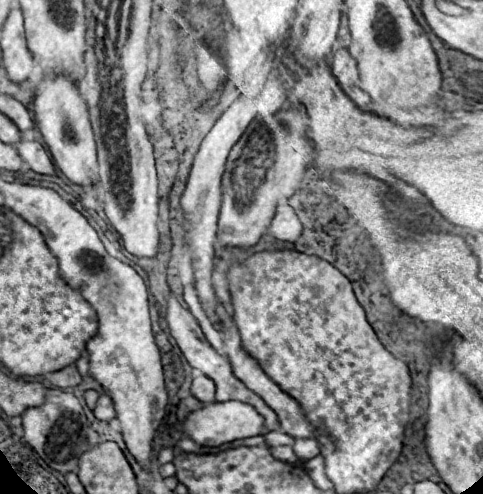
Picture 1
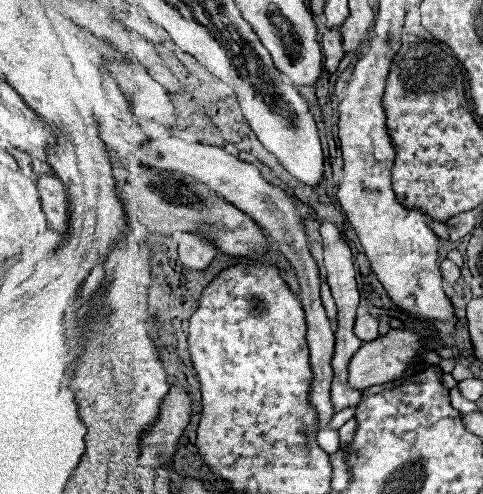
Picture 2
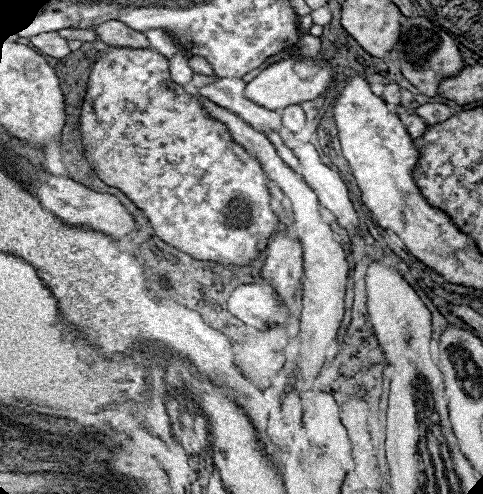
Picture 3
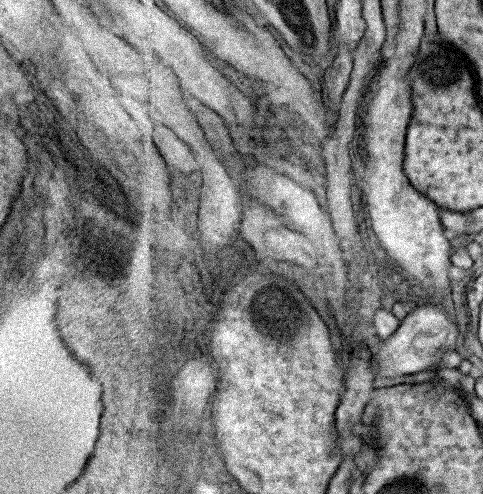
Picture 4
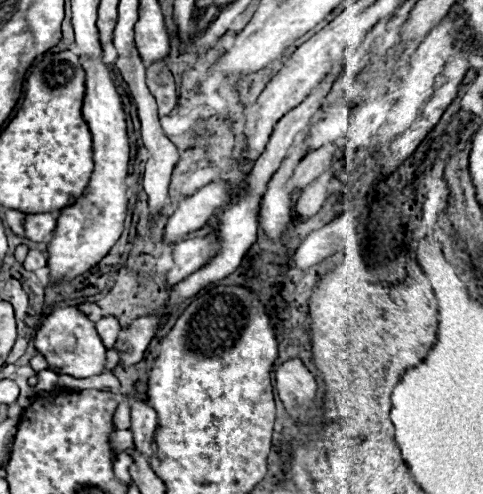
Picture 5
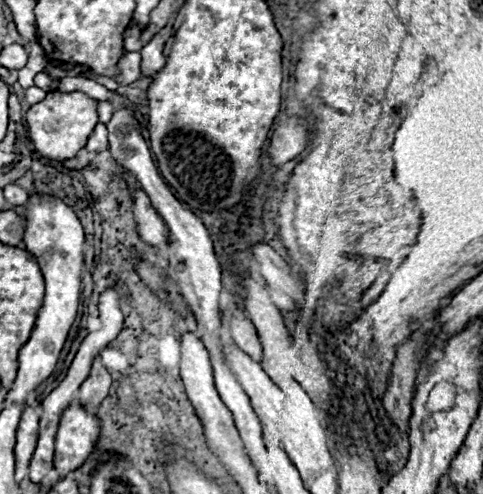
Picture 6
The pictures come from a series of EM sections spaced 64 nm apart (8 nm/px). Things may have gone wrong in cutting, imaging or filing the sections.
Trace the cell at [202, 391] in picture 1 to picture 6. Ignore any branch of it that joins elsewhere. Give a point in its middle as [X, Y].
[97, 138]

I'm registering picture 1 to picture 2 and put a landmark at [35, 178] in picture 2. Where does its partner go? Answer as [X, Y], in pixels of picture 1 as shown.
[346, 57]

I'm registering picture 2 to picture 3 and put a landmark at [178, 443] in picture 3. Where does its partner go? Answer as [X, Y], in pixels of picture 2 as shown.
[45, 207]

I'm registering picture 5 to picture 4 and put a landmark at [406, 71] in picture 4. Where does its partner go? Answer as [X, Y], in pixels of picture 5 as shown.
[91, 75]

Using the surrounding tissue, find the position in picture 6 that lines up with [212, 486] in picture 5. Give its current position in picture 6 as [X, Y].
[239, 17]

